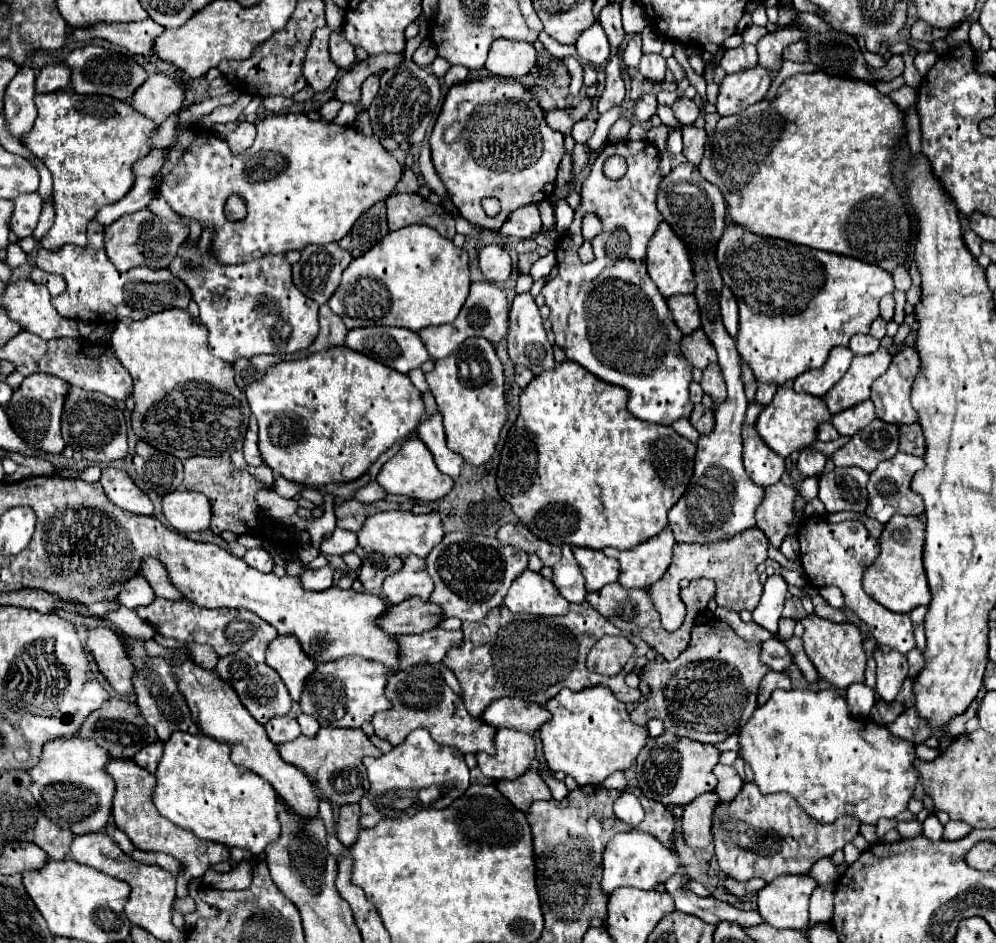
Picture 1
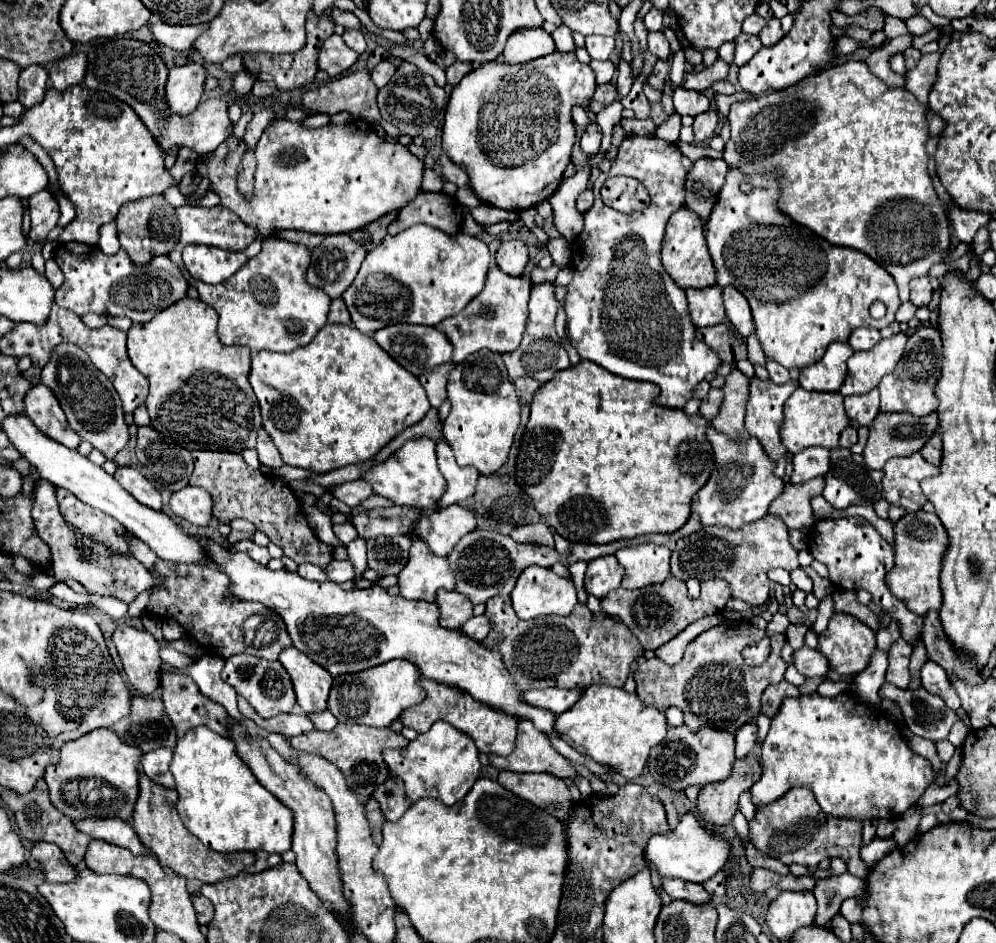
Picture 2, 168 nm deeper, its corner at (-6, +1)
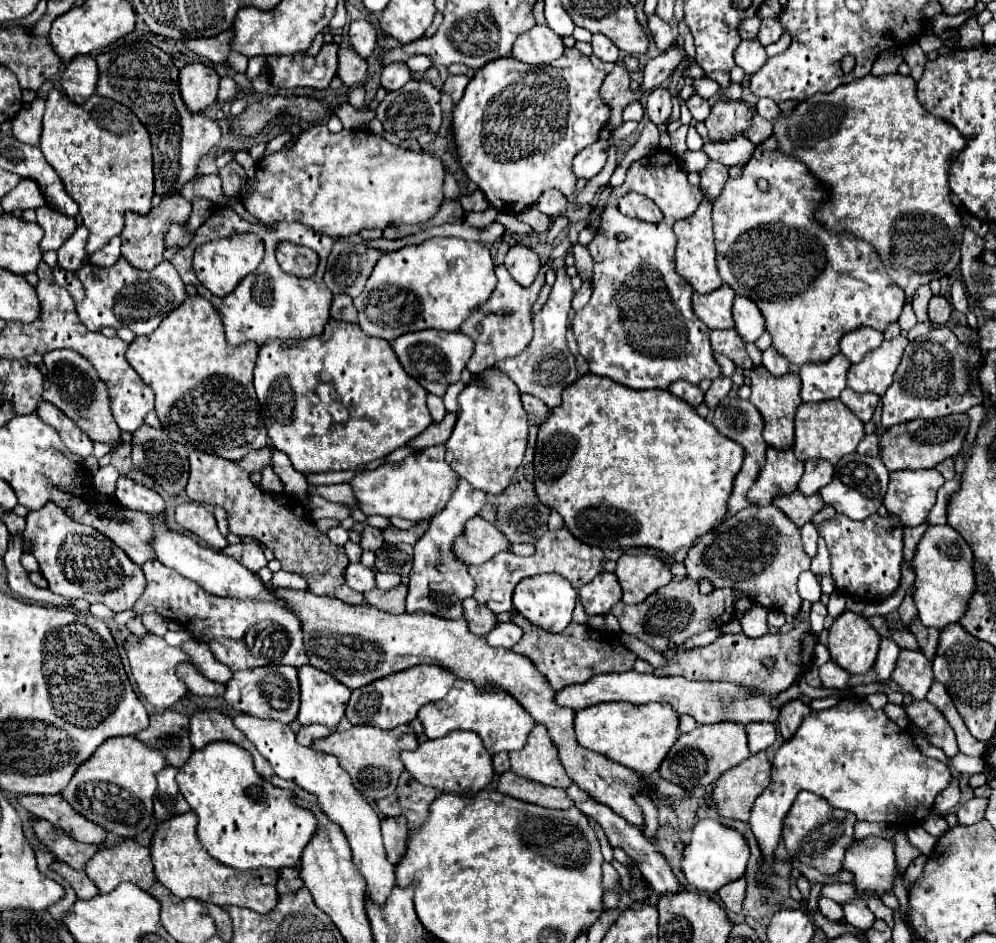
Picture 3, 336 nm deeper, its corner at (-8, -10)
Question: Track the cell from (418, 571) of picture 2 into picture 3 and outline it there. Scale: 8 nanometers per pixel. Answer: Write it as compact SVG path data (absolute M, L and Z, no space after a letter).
M466 479L458 481L458 489L454 491L452 499L448 501L446 509L432 517L428 531L424 537L414 545L414 565L410 571L410 591L406 597L406 611L408 613L430 613L440 619L462 619L464 609L462 601L474 595L474 579L468 573L468 565L462 563L454 555L454 539L464 535L464 525L468 519L476 517L486 503L486 493L470 487Z

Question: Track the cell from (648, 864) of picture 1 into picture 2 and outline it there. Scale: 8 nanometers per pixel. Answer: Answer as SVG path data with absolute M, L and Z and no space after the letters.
M686 814L676 830L670 834L654 834L648 840L648 846L644 850L644 858L648 864L652 864L662 878L680 878L686 882L706 882L712 878L720 868L724 866L728 858L730 844L724 842L720 836L716 836L712 830L704 828L700 820L692 814Z

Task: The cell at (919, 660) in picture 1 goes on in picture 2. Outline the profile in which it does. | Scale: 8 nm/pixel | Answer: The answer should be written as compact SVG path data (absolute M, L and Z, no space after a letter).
M926 662L922 666L922 686L930 692L930 694L936 694L940 696L948 708L952 710L958 710L960 708L960 698L956 696L956 690L952 688L944 668L936 666L934 662Z

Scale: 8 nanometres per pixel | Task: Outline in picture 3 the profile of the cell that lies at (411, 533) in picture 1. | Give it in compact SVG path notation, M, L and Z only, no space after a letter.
M482 517L470 519L466 523L466 531L462 539L456 539L454 545L458 559L470 565L484 563L492 555L508 549L510 549L510 541L506 539L506 535L502 535L502 531L498 531L492 523L484 521Z

